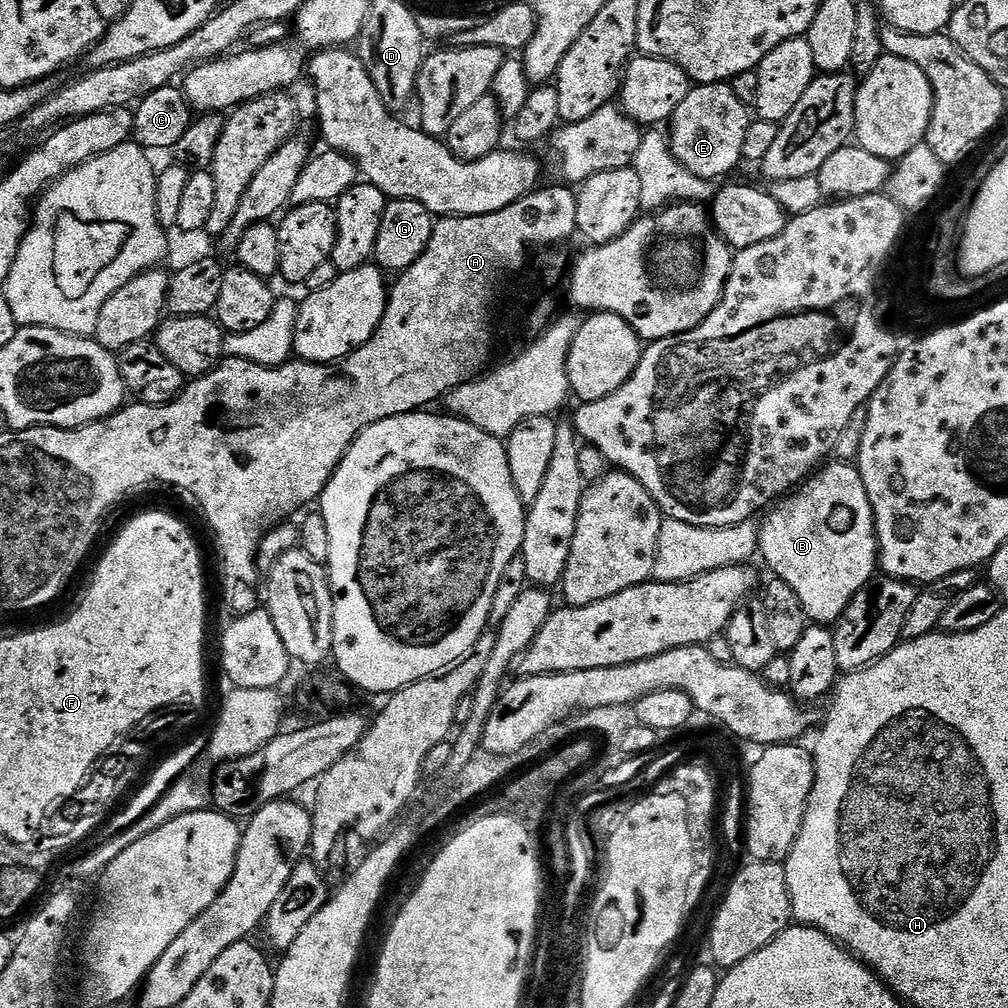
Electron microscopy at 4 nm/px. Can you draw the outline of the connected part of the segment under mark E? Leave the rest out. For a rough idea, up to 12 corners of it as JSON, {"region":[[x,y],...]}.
{"region":[[731,83],[689,90],[666,135],[690,174],[742,164],[749,105]]}

